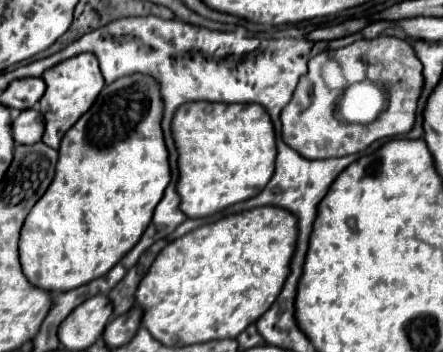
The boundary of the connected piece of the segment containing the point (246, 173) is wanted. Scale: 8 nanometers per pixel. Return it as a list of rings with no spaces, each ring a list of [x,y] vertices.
[[[184,104],[172,120],[172,134],[180,154],[180,208],[188,218],[212,216],[256,196],[274,174],[276,136],[272,120],[260,104]]]

